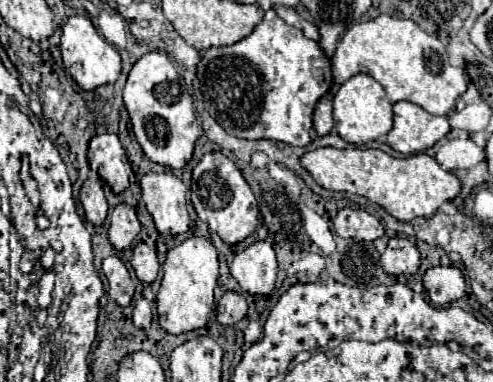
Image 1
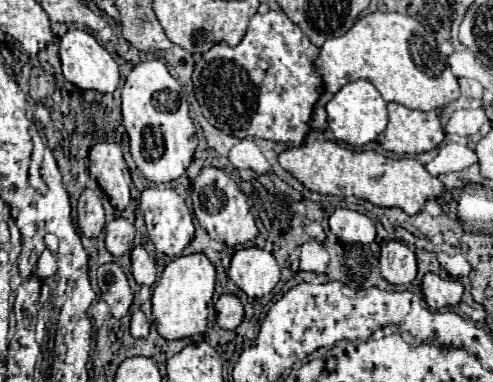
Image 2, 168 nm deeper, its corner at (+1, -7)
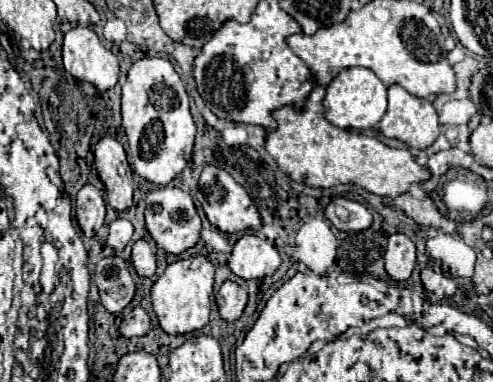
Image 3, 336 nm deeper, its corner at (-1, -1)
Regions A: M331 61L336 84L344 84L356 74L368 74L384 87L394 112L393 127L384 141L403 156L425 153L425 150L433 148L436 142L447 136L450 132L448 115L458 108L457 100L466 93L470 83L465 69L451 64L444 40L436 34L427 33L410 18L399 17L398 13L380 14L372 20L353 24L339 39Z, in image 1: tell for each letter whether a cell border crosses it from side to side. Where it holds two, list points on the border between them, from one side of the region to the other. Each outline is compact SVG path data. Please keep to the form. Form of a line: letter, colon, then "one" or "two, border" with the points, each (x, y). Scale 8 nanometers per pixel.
A: two, border (393, 104), (401, 100), (411, 101), (434, 115), (445, 115), (447, 117)

